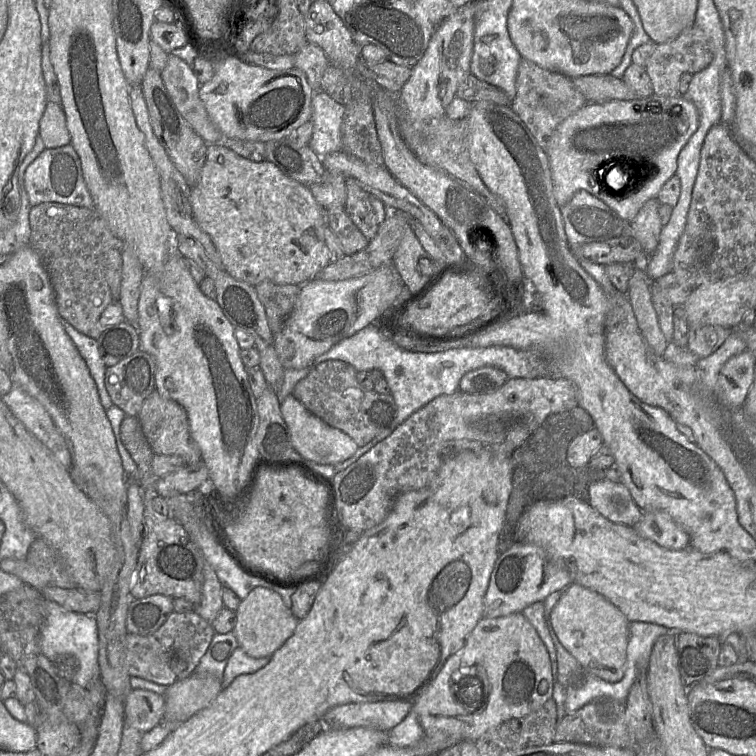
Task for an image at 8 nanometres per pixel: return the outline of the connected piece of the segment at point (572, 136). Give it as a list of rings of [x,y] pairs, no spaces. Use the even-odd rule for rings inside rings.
[[[653,93],[633,100],[587,102],[556,128],[545,149],[550,163],[557,204],[559,207],[563,206],[576,192],[584,190],[603,201],[625,221],[631,222],[644,203],[649,199],[657,198],[663,185],[676,173],[679,152],[698,126],[699,115],[696,106],[682,95],[668,97]],[[620,163],[629,164],[631,182],[621,189],[621,192],[610,193],[602,181],[603,169]]]

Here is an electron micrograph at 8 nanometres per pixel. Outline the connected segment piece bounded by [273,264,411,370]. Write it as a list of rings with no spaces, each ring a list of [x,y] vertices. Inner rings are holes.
[[[393,264],[356,278],[338,281],[312,279],[306,282],[301,285],[284,327],[274,335],[274,347],[282,366],[285,370],[312,366],[318,356],[362,328],[373,325],[378,316],[410,292]]]

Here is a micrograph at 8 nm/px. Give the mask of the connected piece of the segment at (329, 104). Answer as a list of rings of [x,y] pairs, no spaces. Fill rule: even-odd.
[[[314,92],[311,102],[313,133],[308,146],[319,156],[341,151],[341,124],[345,106],[326,92]]]

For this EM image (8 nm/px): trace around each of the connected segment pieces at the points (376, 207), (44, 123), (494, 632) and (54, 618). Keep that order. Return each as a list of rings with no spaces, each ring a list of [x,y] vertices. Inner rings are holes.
[[[354,178],[346,179],[346,191],[347,214],[364,236],[369,241],[372,240],[387,216],[387,207]]]
[[[48,102],[40,120],[39,135],[47,149],[55,149],[70,144],[65,113],[61,105]]]
[[[522,612],[513,613],[508,616],[497,618],[482,617],[472,632],[468,635],[463,647],[456,653],[450,655],[436,676],[428,683],[424,690],[412,701],[412,710],[417,714],[418,721],[423,729],[424,737],[430,739],[430,745],[437,746],[438,751],[449,748],[461,741],[476,742],[484,733],[501,723],[528,715],[529,713],[539,709],[548,699],[552,698],[554,683],[552,677],[552,666],[546,646],[539,637],[534,626],[524,617]],[[473,682],[489,683],[488,691],[484,692],[482,685]]]
[[[44,599],[45,622],[40,631],[40,648],[59,676],[84,688],[100,679],[98,627],[94,615],[66,610]]]

